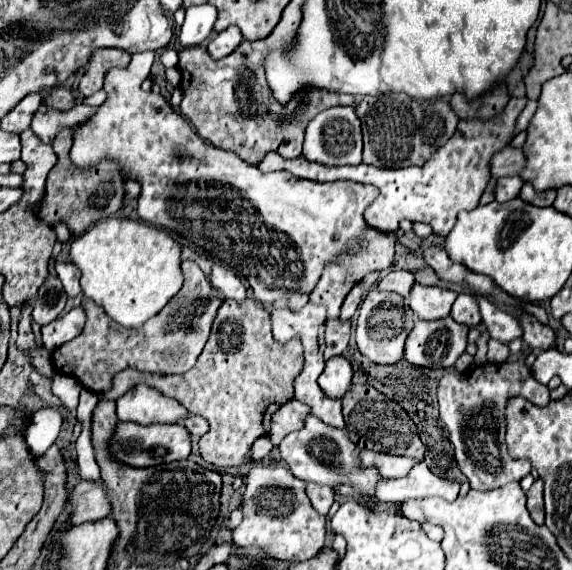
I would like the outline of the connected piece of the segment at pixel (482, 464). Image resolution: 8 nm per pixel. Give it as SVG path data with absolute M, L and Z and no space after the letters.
M525 347L515 363L485 363L475 365L471 373L445 373L437 385L439 413L447 425L449 441L455 447L457 465L469 479L471 489L489 491L511 481L521 481L531 471L531 463L511 457L505 443L505 407L511 397L525 397L539 407L549 403L549 389L541 385L525 365L529 353L531 349Z

